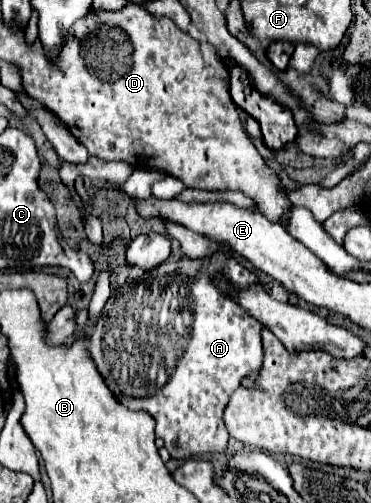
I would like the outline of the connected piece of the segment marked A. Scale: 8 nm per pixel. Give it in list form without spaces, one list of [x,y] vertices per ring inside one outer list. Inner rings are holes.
[[[220,246],[218,254],[206,262],[168,258],[158,268],[162,270],[160,290],[142,290],[146,292],[144,300],[138,300],[126,286],[118,288],[118,302],[104,306],[86,350],[116,400],[130,410],[144,410],[156,420],[156,436],[166,442],[172,458],[186,460],[202,452],[224,452],[228,446],[224,408],[232,392],[240,386],[240,380],[260,368],[264,350],[260,340],[262,326],[236,302],[222,296],[210,278],[224,274],[238,288],[250,286],[258,278],[240,266],[226,246]],[[128,292],[130,298],[126,300],[130,302],[122,298]],[[154,292],[164,294],[160,316],[166,318],[166,314],[172,314],[172,320],[168,316],[164,326],[160,324],[158,346],[156,342],[150,344],[152,338],[146,338],[150,332],[140,324],[140,314],[146,306],[152,306],[150,296]]]

